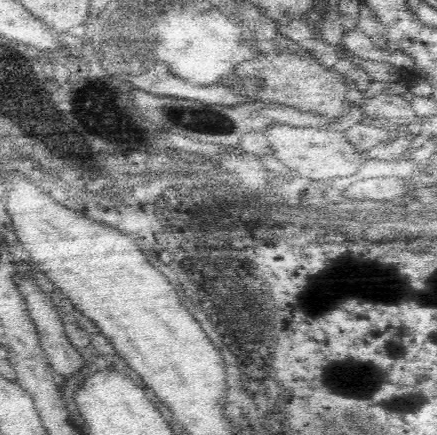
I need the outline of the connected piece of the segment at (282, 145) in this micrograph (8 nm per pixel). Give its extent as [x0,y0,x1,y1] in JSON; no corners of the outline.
[262,123,364,179]

